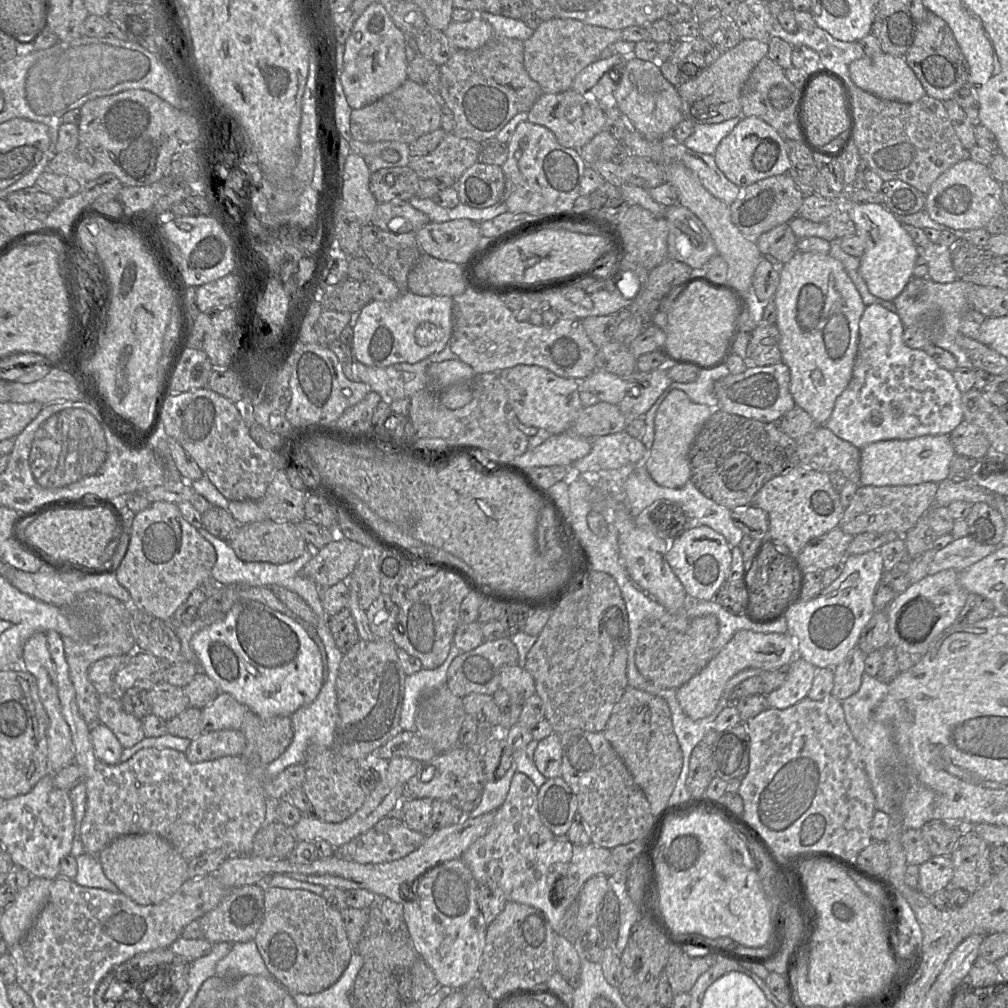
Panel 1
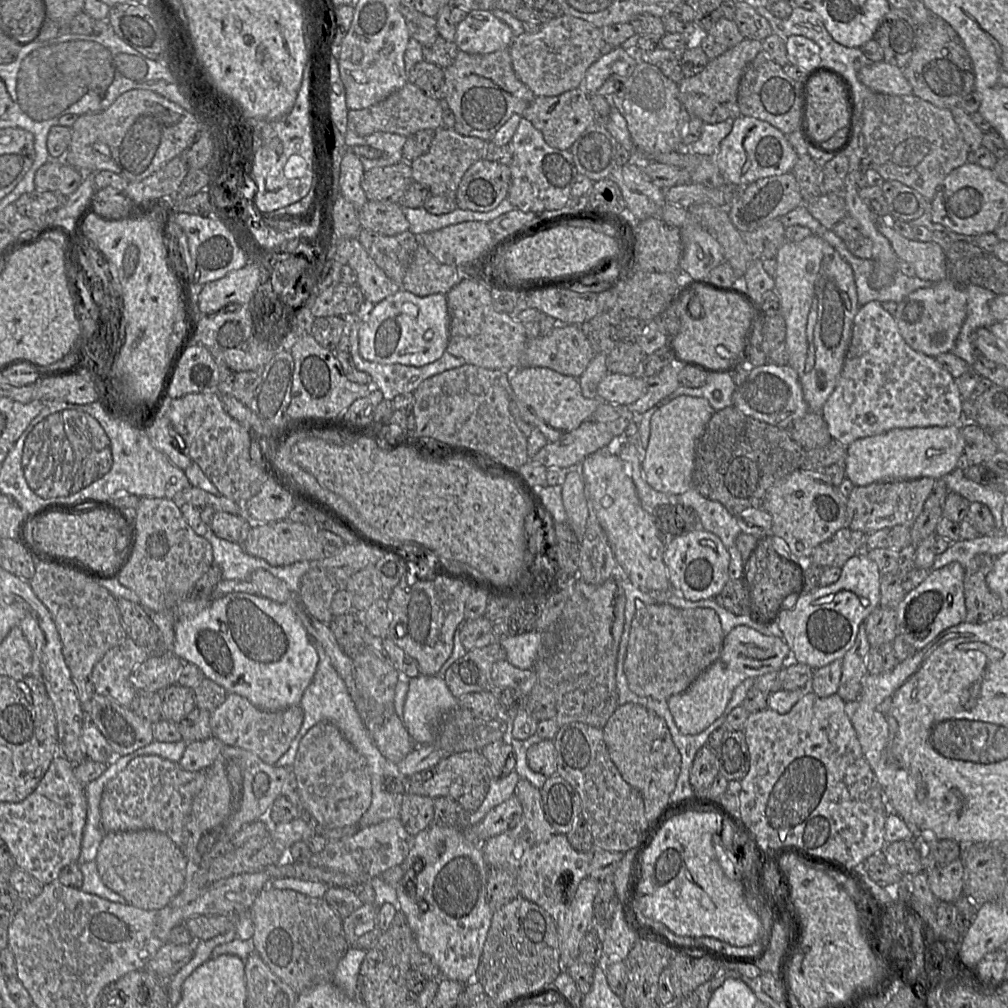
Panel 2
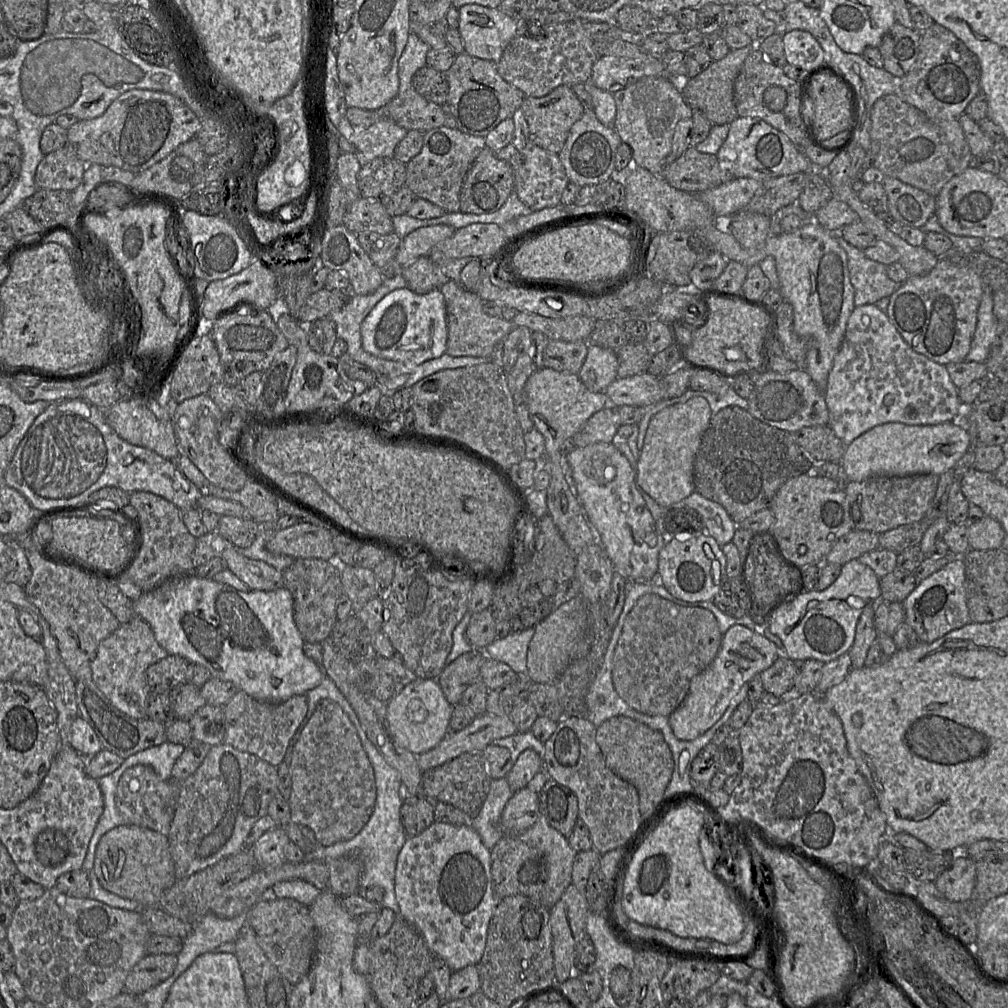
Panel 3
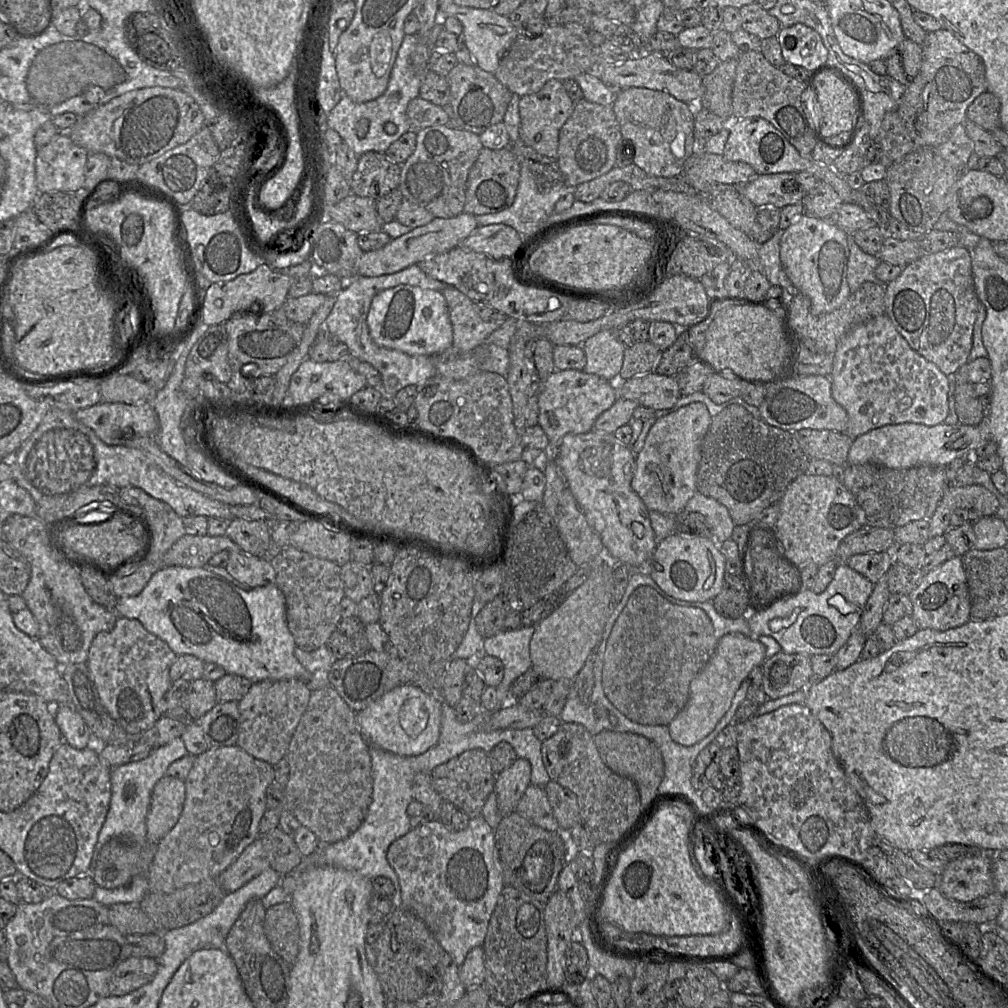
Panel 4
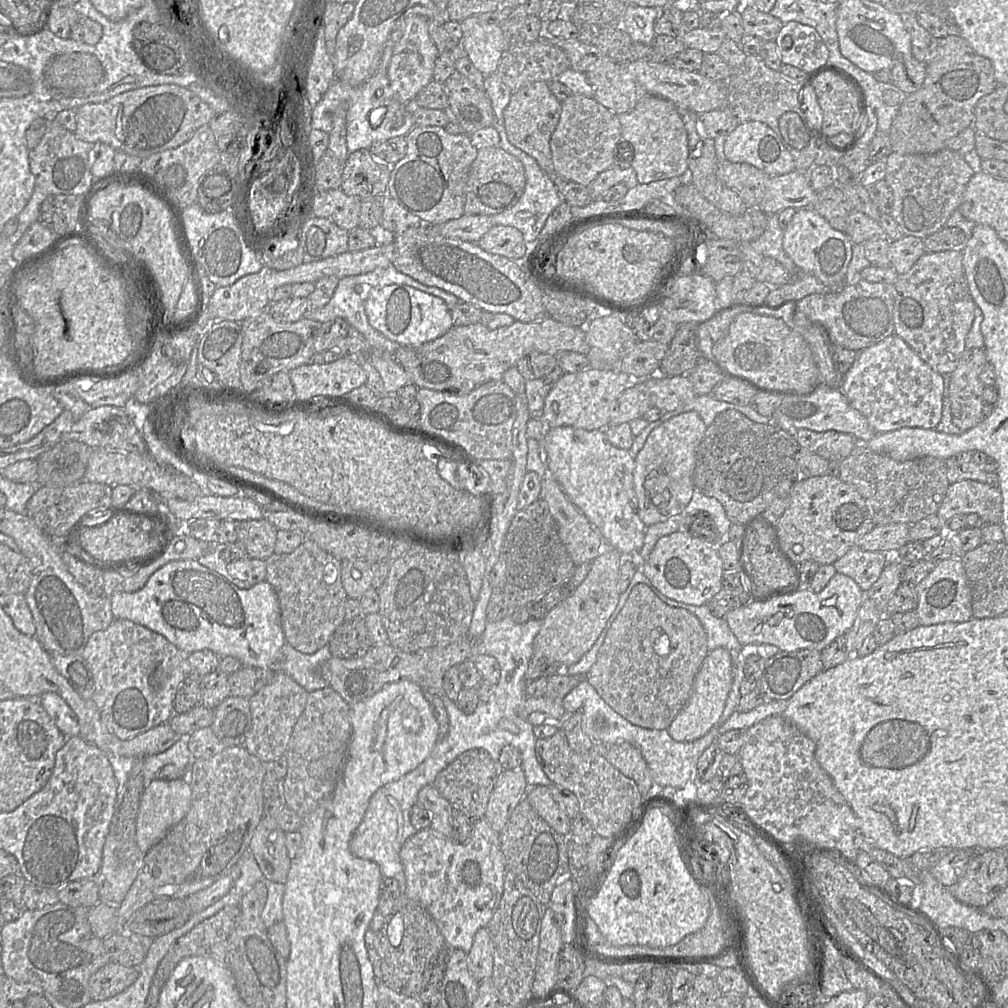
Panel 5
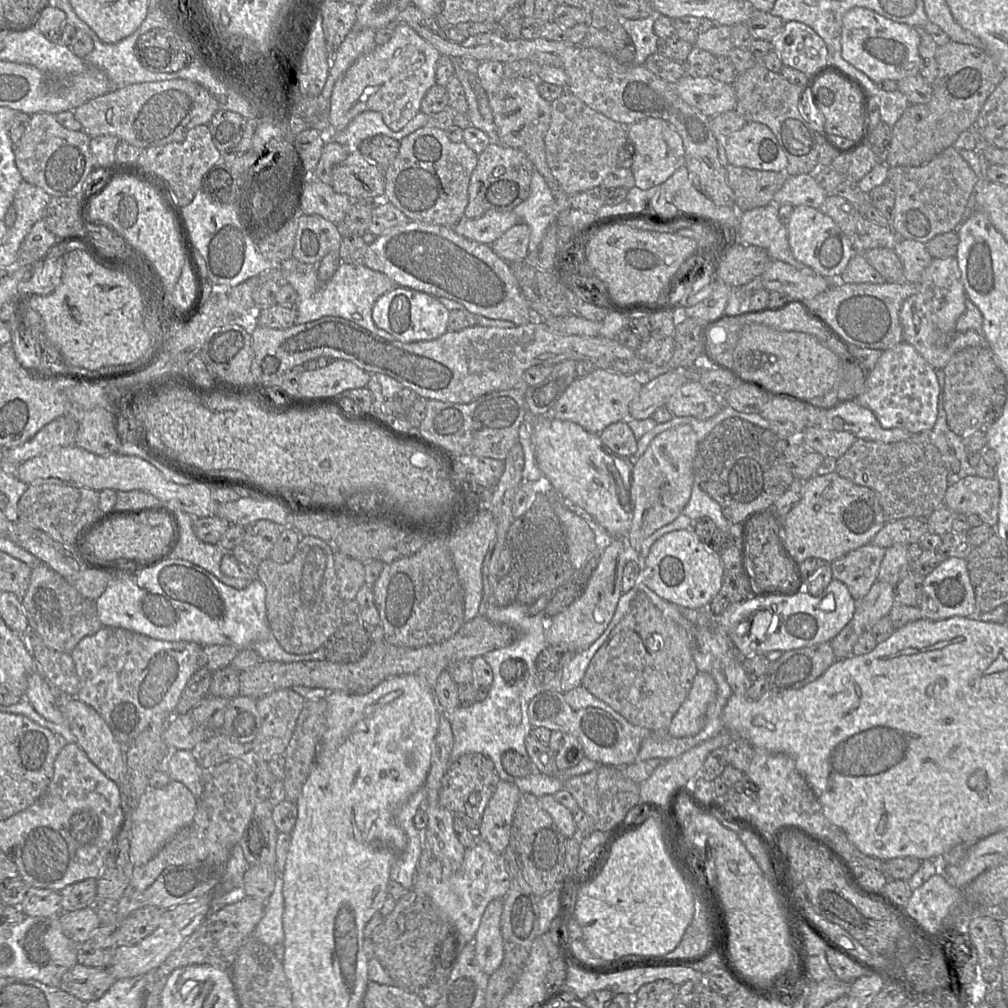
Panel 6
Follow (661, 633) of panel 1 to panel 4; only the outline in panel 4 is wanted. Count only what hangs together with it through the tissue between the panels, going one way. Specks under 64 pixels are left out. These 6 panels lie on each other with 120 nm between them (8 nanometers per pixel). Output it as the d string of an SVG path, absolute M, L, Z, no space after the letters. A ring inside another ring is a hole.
M639 586L617 618L606 645L605 695L633 722L669 725L686 705L690 683L713 655L718 640L705 611L673 604L654 588Z

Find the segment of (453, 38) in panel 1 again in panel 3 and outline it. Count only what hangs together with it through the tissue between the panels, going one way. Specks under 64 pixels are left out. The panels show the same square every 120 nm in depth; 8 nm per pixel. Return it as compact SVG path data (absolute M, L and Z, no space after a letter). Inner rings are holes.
M470 4L462 6L458 12L458 32L462 38L464 52L472 57L497 63L507 45L521 32L521 22L500 8Z

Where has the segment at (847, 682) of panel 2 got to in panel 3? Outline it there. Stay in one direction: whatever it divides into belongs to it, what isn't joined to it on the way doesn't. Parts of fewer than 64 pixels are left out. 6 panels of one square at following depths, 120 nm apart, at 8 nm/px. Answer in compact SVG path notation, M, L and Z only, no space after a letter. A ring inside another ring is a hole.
M877 603L867 604L856 625L854 642L847 652L851 658L851 668L865 666L865 658L870 646L876 641L878 632L874 626L874 612Z

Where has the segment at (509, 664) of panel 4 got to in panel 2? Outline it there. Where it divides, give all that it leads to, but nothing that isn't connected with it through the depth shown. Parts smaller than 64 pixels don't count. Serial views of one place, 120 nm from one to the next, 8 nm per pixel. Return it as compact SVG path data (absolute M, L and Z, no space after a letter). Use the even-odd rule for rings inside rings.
M532 630L518 635L510 635L500 640L500 645L506 651L506 660L519 669L533 669L538 658L538 647L542 632Z

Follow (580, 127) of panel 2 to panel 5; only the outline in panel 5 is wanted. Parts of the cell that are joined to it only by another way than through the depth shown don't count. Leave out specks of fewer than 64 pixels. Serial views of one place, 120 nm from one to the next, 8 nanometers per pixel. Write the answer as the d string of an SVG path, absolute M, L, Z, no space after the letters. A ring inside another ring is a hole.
M534 82L513 92L503 112L503 123L509 142L531 156L546 175L555 175L550 138L561 114L561 103L551 93L547 82Z

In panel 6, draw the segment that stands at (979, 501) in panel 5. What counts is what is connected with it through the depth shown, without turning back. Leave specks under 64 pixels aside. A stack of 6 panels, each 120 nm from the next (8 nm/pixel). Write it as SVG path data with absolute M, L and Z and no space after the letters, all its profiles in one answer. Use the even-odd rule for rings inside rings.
M967 476L947 488L943 504L958 514L976 514L983 523L996 527L999 501L1000 486L996 478Z

